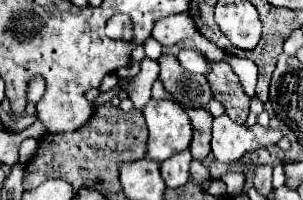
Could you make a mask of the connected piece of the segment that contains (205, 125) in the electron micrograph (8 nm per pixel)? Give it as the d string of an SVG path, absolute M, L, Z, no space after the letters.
M187 108L187 114L193 122L193 142L189 146L195 160L205 160L211 152L211 122L213 116L205 108Z

